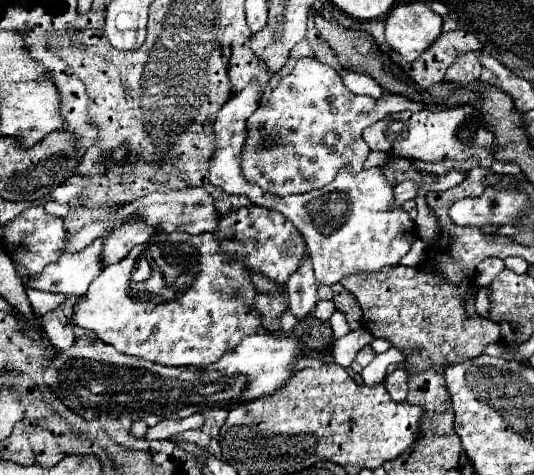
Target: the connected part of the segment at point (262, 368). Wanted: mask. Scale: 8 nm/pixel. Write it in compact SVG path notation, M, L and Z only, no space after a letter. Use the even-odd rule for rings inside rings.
M257 332L243 338L233 350L223 354L217 362L209 366L161 366L143 358L127 356L117 352L113 346L107 346L101 340L93 340L89 336L79 336L73 340L73 346L67 350L59 350L45 370L43 384L75 414L85 420L99 418L103 414L111 414L117 418L141 420L147 426L155 426L165 418L187 418L195 412L207 412L215 408L233 408L263 394L271 394L279 390L293 374L293 364L301 358L301 344L293 336L267 334Z

